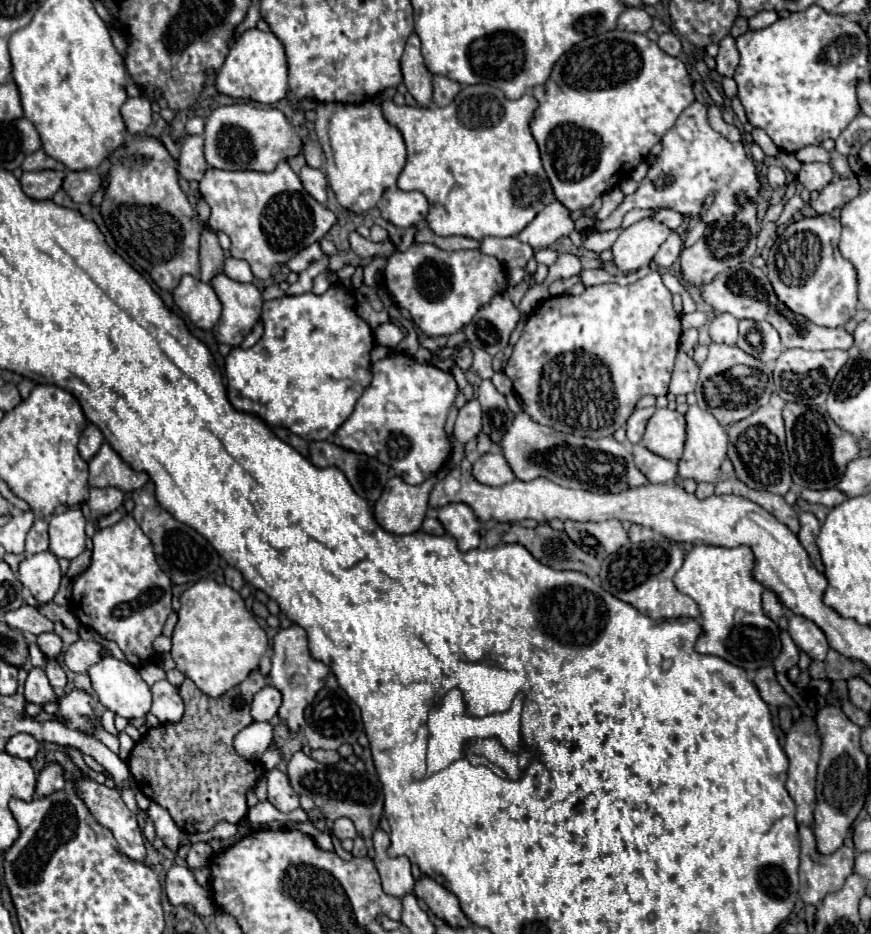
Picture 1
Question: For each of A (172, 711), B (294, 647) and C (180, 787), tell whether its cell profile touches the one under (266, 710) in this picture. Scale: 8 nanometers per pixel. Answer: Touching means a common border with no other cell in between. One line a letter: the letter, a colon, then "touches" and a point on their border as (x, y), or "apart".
A: apart
B: touches (280, 694)
C: touches (251, 702)

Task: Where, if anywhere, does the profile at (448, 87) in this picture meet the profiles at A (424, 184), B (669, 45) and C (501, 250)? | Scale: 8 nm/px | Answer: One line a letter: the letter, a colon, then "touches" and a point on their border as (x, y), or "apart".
A: touches (451, 100)
B: apart
C: apart

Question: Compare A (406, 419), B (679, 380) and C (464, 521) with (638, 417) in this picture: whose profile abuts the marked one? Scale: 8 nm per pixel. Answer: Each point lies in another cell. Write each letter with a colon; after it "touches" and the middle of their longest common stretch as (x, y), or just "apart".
A: apart
B: apart
C: apart

